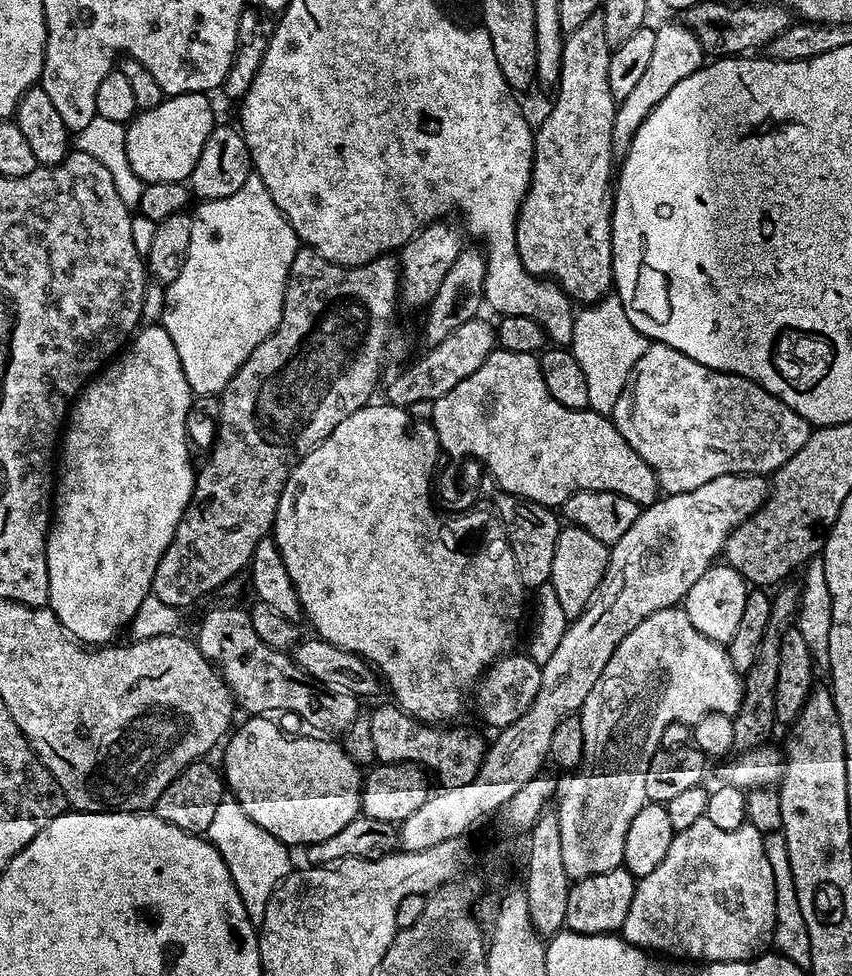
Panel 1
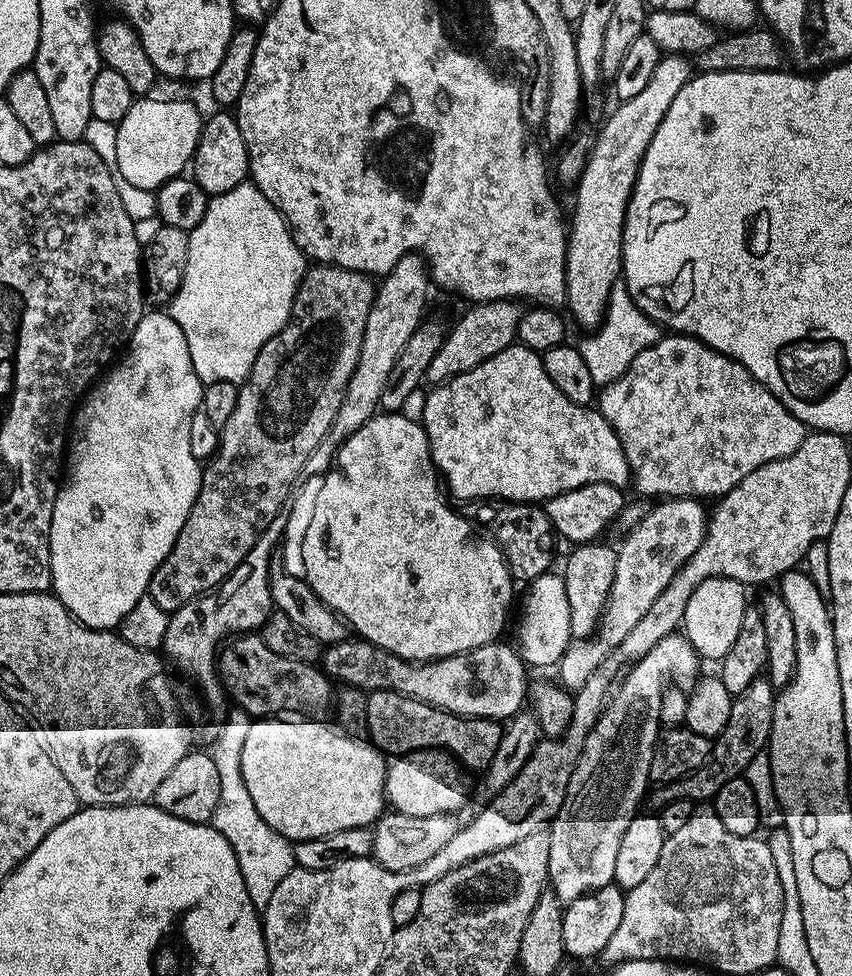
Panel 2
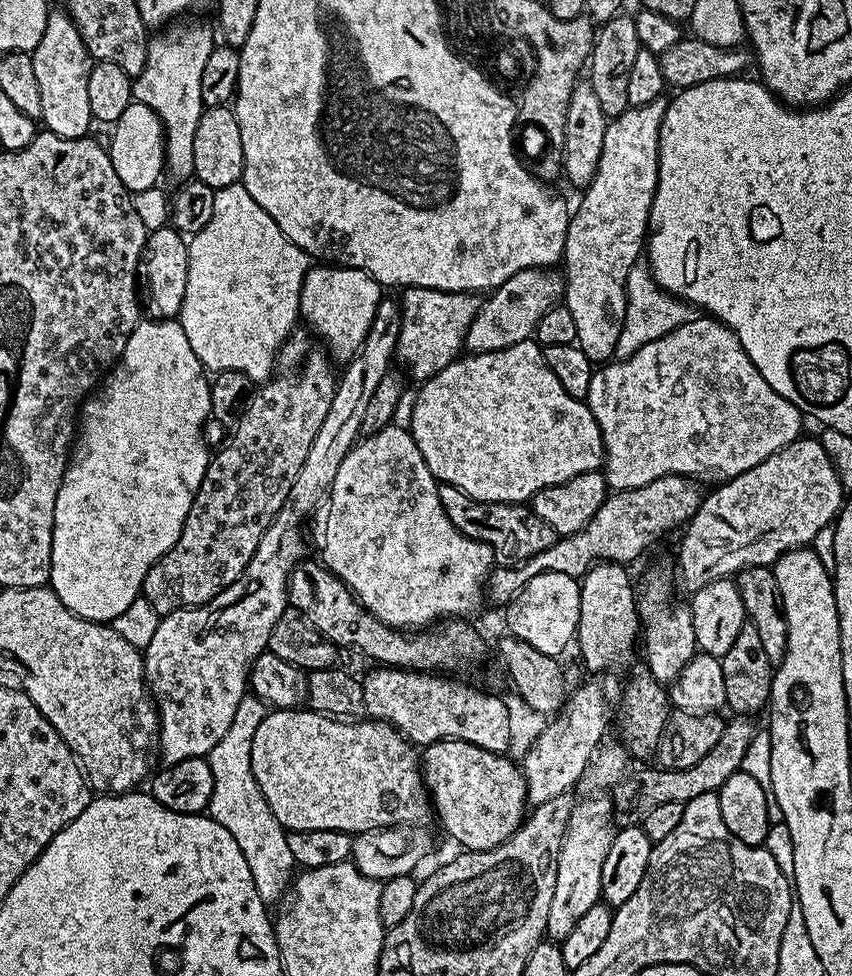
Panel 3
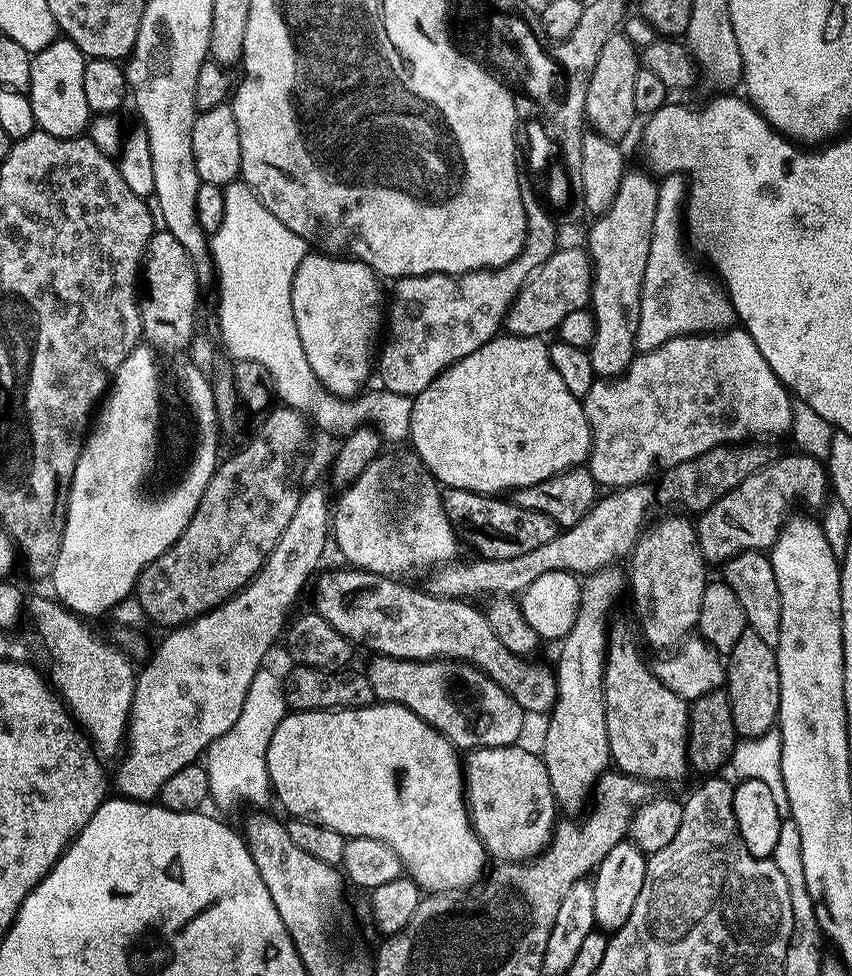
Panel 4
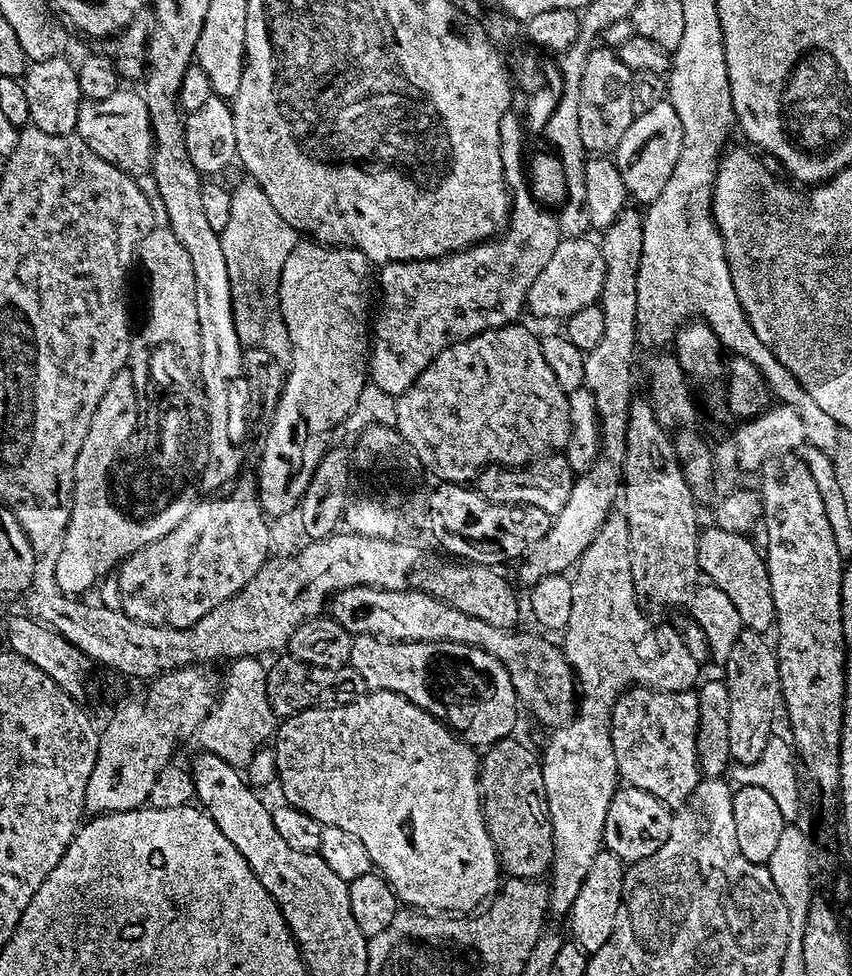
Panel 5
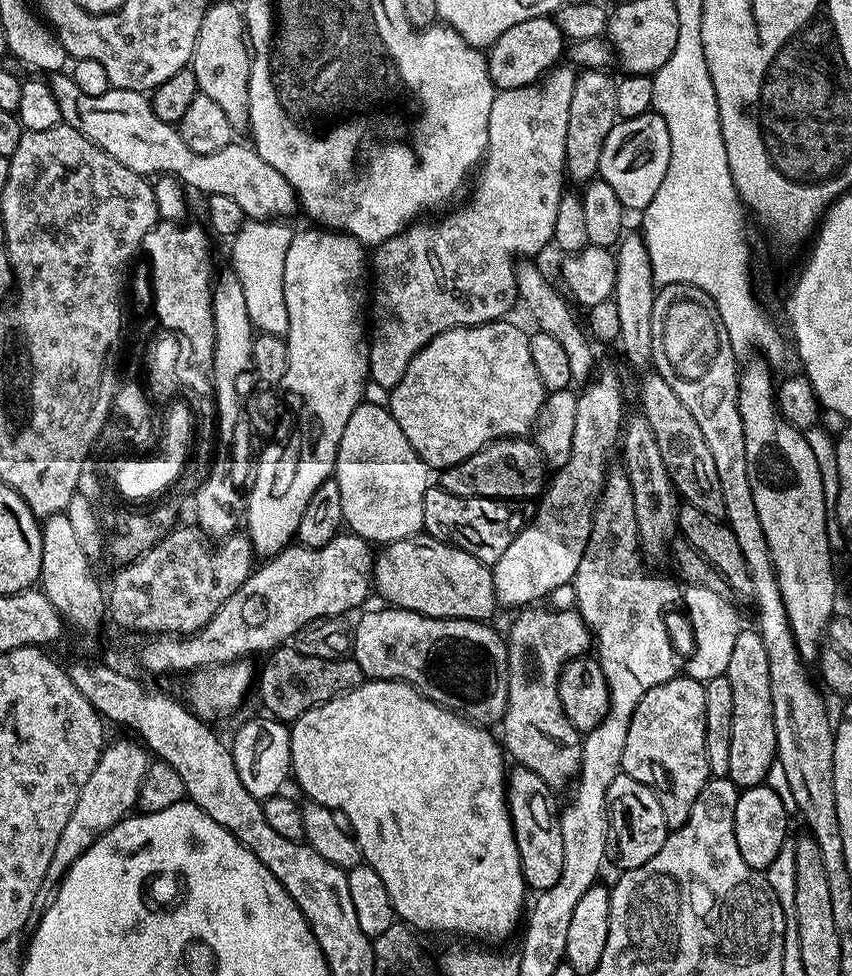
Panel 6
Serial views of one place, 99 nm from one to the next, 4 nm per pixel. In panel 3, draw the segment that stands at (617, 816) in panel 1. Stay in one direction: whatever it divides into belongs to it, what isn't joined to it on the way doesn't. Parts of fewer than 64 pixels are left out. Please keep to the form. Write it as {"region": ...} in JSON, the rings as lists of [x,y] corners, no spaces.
{"region":[[[615,743],[608,749],[605,747],[598,758],[593,759],[584,779],[578,785],[581,800],[579,796],[572,805],[570,822],[566,826],[558,856],[558,882],[554,882],[554,899],[550,902],[548,919],[547,935],[556,942],[565,940],[577,925],[578,918],[582,918],[582,914],[586,914],[590,906],[601,903],[602,900],[602,866],[606,863],[606,854],[610,854],[614,835],[614,800],[610,789],[625,775],[624,763],[630,760],[623,743]]]}

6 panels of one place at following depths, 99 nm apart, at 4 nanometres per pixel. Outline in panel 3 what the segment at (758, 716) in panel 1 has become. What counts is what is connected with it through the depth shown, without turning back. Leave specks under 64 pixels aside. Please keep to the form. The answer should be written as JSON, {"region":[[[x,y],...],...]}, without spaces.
{"region":[[[736,716],[729,719],[722,730],[722,738],[718,738],[718,746],[714,746],[714,750],[710,750],[710,754],[706,754],[706,758],[702,758],[702,762],[694,762],[694,766],[686,766],[685,768],[673,768],[671,766],[663,766],[664,768],[644,768],[641,772],[636,772],[632,777],[621,779],[614,788],[614,808],[617,813],[620,812],[625,816],[625,821],[640,822],[643,821],[646,814],[650,814],[650,810],[654,810],[654,806],[662,806],[662,802],[682,802],[687,804],[689,800],[698,798],[698,794],[710,794],[711,792],[719,793],[720,787],[726,782],[726,778],[730,778],[730,774],[740,771],[742,766],[742,758],[746,758],[746,750],[750,750],[750,742],[755,738],[758,731],[757,725],[752,725],[753,721],[747,716]]]}

